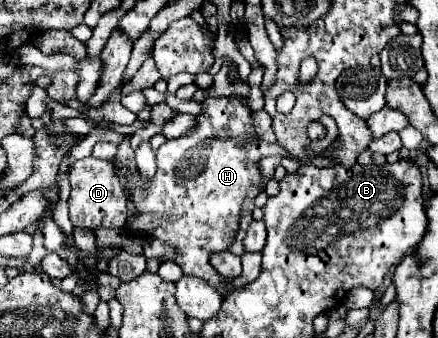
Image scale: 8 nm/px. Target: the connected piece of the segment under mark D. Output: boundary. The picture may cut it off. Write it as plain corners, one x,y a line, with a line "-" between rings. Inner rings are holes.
88,156
77,160
69,172
71,180
71,196
69,196
69,218
73,226
97,230
97,228
123,228
127,220
127,198
123,194
123,186
119,184
113,164
107,160
99,160

